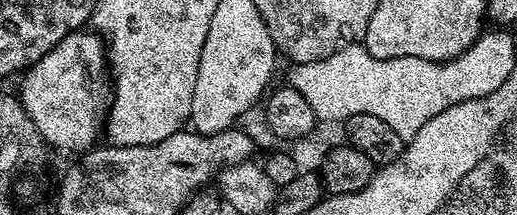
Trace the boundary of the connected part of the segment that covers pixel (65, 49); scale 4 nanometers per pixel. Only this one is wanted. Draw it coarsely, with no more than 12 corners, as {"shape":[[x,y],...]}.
{"shape":[[68,33],[18,96],[53,150],[97,144],[106,45]]}

